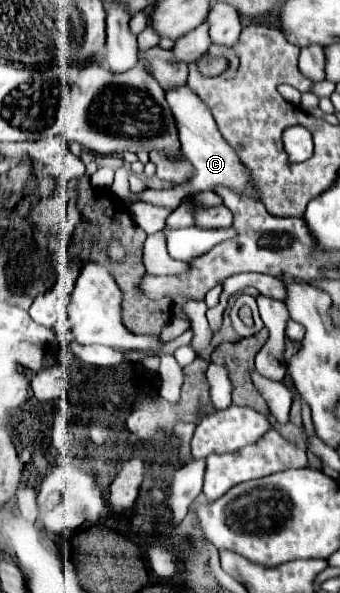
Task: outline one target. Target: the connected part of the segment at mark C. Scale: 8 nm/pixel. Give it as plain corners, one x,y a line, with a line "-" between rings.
185,85
185,87
179,87
179,89
167,91
167,103
169,103
169,107
171,107
171,111
173,111
173,115
177,119
181,153
195,167
195,179
187,187
177,187
177,189
171,189
171,191
146,188
135,195
130,191
127,178
128,171
121,167
115,171
110,191
120,199
139,197
141,201
149,201
149,203
157,205
157,207
167,207
167,209
179,207
181,199
185,195
189,195
189,193
215,189
217,185
225,185
225,187
237,191
239,195
245,195
245,197
251,197
251,199
259,199
259,191
257,191
257,185
251,179
251,171
241,163
241,159
237,157
233,147
229,147
229,143
225,143
223,135
219,135
219,129
217,129
217,125
215,125
215,121
211,117
211,111
203,105
203,101

